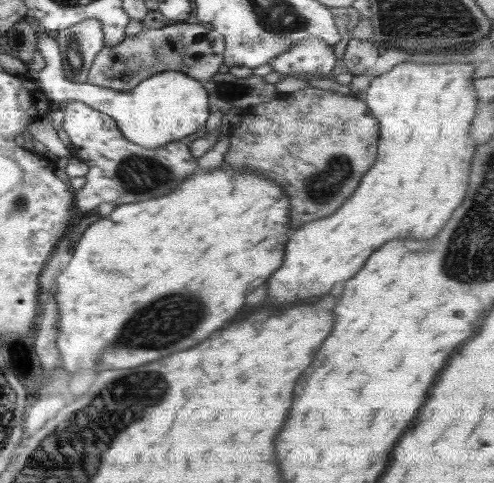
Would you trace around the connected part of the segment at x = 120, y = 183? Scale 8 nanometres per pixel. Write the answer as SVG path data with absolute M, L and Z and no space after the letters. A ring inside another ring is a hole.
M83 102L67 103L62 128L71 139L69 148L72 150L72 156L89 166L85 175L87 181L74 193L77 208L81 212L96 210L95 208L103 203L119 206L169 194L183 179L187 179L199 169L197 159L181 141L169 142L157 148L133 144L122 136L113 117Z

